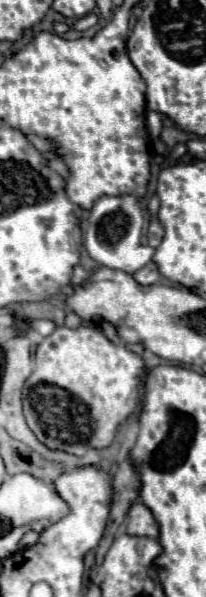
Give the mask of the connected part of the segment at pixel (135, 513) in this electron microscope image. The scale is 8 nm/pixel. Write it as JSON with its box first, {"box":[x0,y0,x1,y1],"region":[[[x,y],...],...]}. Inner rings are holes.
{"box":[127,503,159,539],"region":[[[135,503],[129,509],[127,533],[129,535],[145,535],[145,537],[153,537],[153,539],[159,537],[159,525],[157,525],[153,513],[143,503]]]}

